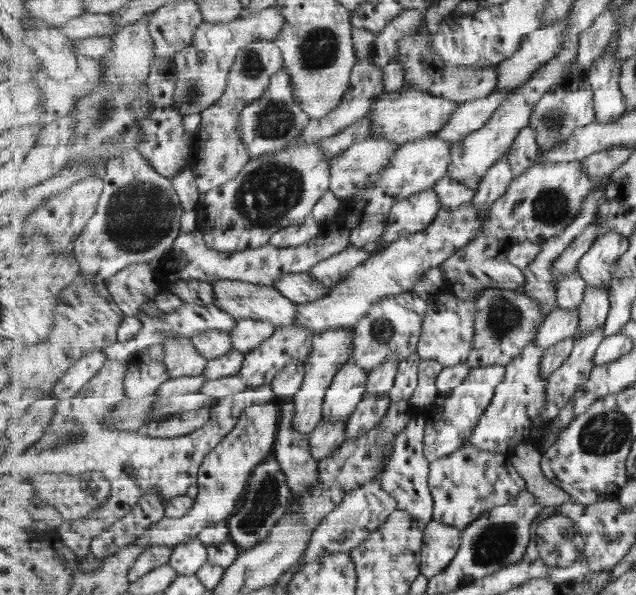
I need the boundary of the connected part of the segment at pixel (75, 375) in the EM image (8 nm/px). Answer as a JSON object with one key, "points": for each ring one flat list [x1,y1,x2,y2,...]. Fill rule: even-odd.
{"points":[[100,350,91,352,71,369,64,377,57,383,55,393,65,399,65,397,75,397,81,389,95,378,99,371,105,366,105,363,110,360,110,355,105,354,105,351]]}

